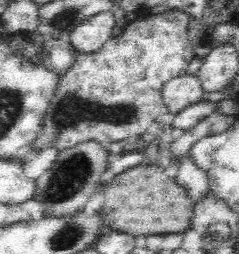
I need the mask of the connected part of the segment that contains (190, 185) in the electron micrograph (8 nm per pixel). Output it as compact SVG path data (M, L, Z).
M189 155L183 157L181 163L178 164L175 182L185 188L189 200L193 202L193 207L202 203L211 193L206 173L194 165Z

